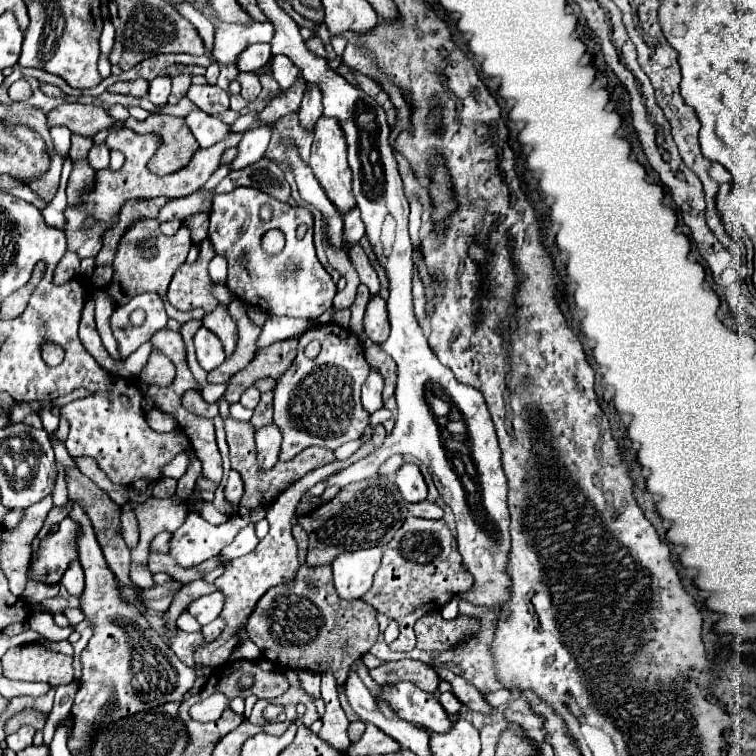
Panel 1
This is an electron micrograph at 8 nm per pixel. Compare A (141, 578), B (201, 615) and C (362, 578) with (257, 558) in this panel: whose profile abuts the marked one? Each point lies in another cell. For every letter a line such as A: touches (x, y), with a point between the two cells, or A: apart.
A: apart
B: touches (224, 601)
C: apart

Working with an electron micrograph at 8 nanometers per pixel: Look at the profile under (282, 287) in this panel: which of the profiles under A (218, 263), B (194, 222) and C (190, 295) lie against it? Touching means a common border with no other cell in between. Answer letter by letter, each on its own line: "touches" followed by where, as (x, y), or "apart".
A: touches (227, 265)
B: touches (208, 225)
C: touches (212, 245)

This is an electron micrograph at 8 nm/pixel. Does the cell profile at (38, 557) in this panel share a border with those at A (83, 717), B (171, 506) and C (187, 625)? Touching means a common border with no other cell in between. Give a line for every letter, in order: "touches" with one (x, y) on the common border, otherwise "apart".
A: touches (77, 536)
B: apart
C: apart

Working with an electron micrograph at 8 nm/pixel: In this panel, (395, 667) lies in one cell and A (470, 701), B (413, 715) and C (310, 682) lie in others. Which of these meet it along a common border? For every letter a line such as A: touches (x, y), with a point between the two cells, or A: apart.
A: touches (435, 671)
B: touches (414, 684)
C: apart

